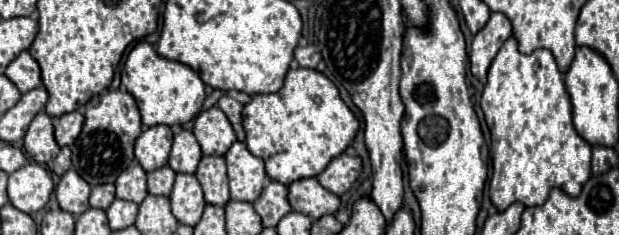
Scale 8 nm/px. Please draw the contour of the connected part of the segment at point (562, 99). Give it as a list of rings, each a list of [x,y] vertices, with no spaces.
[[[512,35],[500,47],[488,69],[488,81],[480,99],[480,107],[484,111],[492,139],[490,199],[496,209],[506,209],[506,205],[512,205],[514,201],[522,201],[526,207],[542,205],[554,187],[560,187],[570,197],[576,197],[582,191],[582,185],[590,177],[592,147],[574,129],[572,103],[564,87],[564,75],[556,67],[554,55],[548,49],[536,49],[530,55],[524,55],[518,51],[518,41]]]

